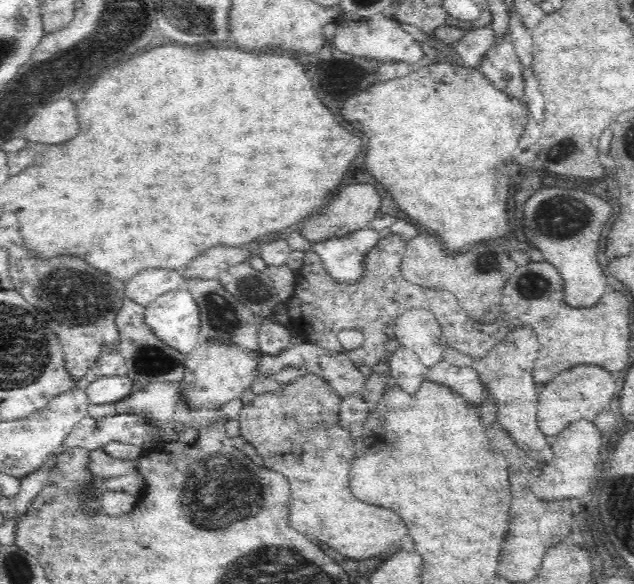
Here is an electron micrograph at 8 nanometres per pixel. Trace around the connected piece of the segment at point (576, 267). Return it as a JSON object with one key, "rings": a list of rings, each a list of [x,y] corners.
{"rings":[[[552,187],[536,190],[526,203],[526,235],[544,252],[545,261],[560,270],[564,278],[564,300],[576,307],[598,303],[609,290],[606,275],[602,275],[602,267],[598,264],[600,235],[612,215],[612,206],[604,199],[608,197]]]}

